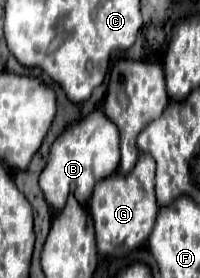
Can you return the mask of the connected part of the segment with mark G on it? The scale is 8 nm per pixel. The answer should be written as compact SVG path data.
M140 154L130 174L114 174L108 180L100 180L100 184L96 184L94 194L88 202L88 210L94 220L96 244L102 256L122 258L146 244L158 214L158 204L154 196L154 168L156 162L152 160L152 156Z

